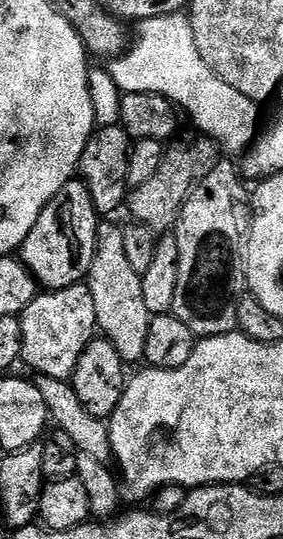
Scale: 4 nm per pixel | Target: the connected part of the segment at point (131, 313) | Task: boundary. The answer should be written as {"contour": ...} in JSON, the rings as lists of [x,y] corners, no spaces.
{"contour":[[[102,221],[98,225],[96,253],[90,266],[88,286],[92,301],[96,304],[96,321],[98,331],[120,353],[123,364],[142,363],[145,360],[144,345],[148,345],[148,325],[152,318],[148,305],[144,305],[142,277],[132,269],[124,249],[124,233],[114,221]]]}

